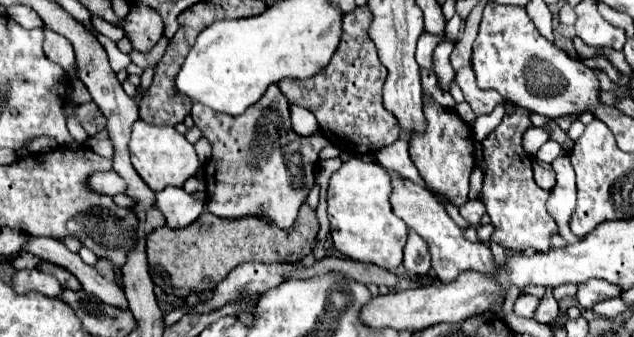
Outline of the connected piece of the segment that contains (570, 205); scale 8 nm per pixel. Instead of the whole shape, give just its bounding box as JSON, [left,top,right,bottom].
[547,152,577,242]

